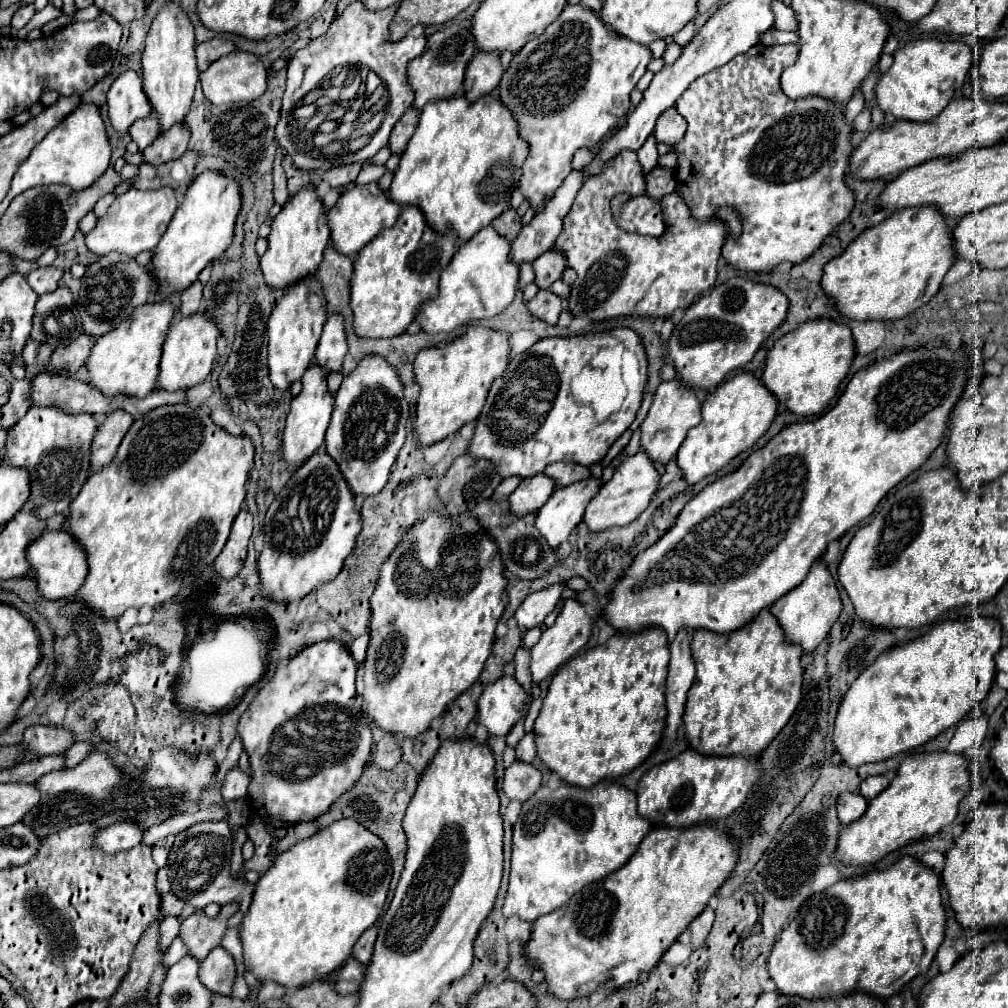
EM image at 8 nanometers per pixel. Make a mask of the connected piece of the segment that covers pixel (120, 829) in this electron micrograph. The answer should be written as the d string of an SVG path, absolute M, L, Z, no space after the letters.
M128 821L128 823L116 823L112 827L100 829L96 843L102 845L106 853L118 853L140 845L142 837L144 837L144 827Z

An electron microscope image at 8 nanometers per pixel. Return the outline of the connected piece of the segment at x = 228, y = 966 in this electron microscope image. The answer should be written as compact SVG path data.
M222 947L212 949L208 957L200 963L200 979L210 991L230 995L236 979L236 965L232 955Z

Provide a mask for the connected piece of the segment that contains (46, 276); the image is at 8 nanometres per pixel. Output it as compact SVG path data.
M42 267L42 269L36 269L32 273L28 273L28 285L38 293L38 295L44 295L44 293L50 293L58 287L58 279L63 275L63 268L60 267Z

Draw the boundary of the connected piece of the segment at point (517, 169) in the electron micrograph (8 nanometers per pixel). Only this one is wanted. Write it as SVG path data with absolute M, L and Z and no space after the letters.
M464 93L432 101L422 109L418 129L402 153L388 195L400 205L420 207L436 231L452 225L458 241L464 243L508 209L528 151L516 117L498 95L484 95L474 103Z

